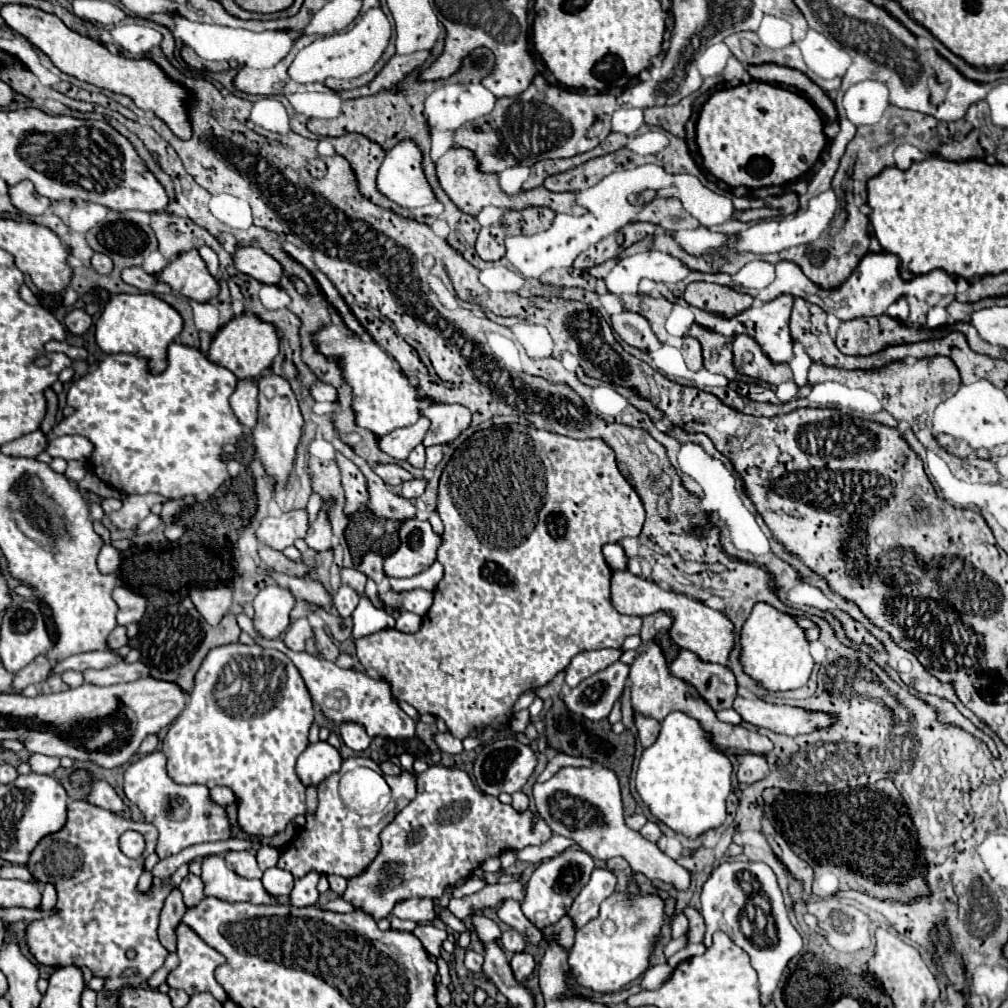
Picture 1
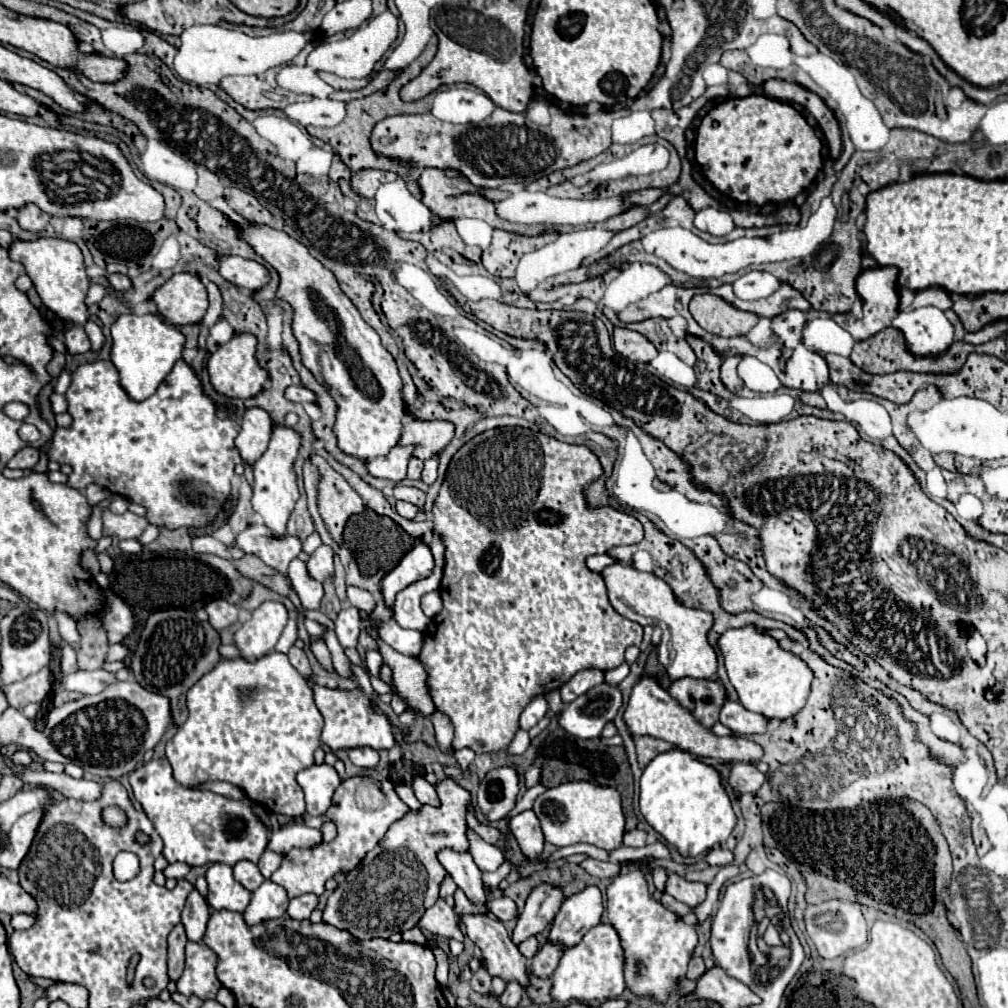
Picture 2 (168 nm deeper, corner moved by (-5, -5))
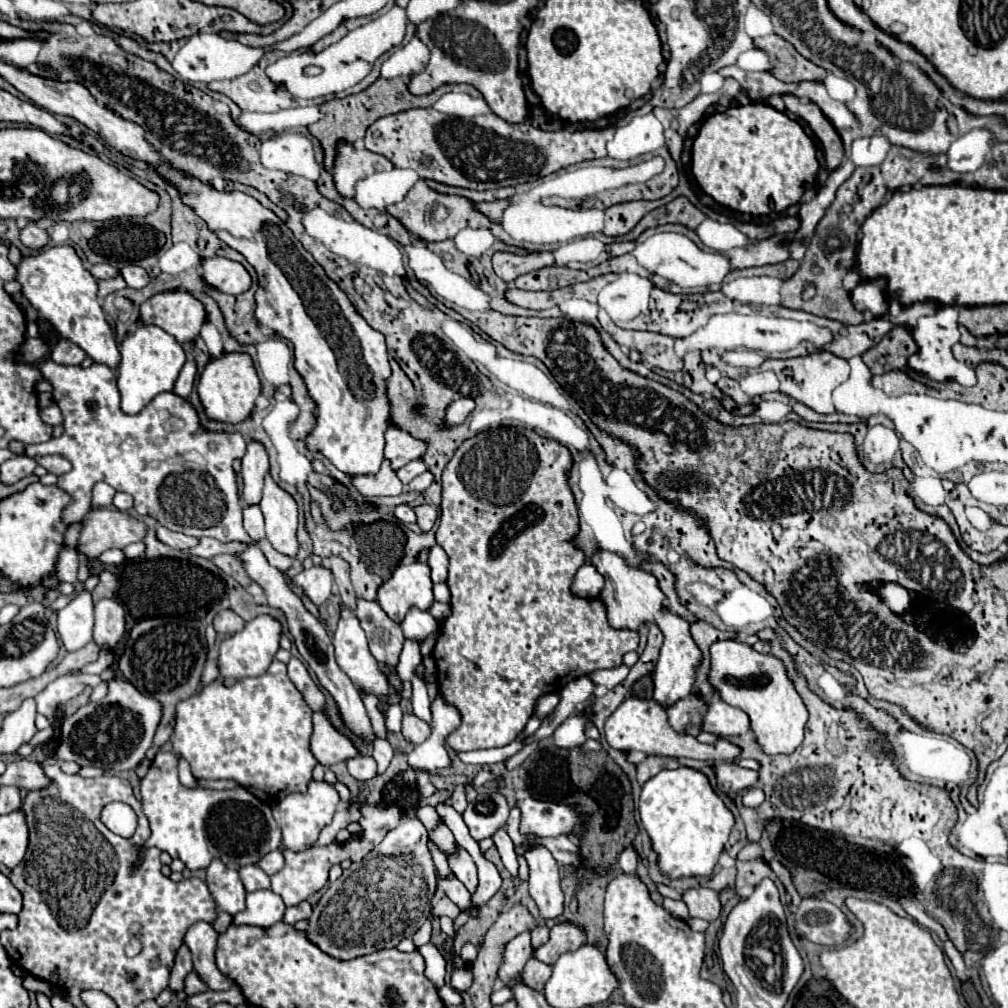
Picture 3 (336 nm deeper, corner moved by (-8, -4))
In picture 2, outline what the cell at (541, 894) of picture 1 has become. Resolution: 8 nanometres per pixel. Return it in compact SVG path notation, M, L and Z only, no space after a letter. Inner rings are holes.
M547 883L535 887L527 899L523 913L519 915L519 921L517 921L517 927L513 929L511 941L515 945L519 945L527 937L541 933L547 927L547 923L551 923L555 919L561 903L563 903L563 895L559 889L555 889Z

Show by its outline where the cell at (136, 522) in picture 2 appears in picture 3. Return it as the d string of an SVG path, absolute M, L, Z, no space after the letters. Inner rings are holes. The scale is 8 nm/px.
M115 507L90 510L84 516L84 528L78 548L88 558L98 558L104 550L126 548L146 536L148 526L128 512Z

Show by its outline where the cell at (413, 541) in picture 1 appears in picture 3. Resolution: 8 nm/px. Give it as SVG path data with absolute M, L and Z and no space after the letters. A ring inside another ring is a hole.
M418 560L398 566L392 578L378 588L376 600L382 610L398 624L402 622L410 606L428 610L430 602L434 602L430 566Z

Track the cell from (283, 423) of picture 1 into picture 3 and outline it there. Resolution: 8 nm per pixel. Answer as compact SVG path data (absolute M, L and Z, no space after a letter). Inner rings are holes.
M268 472L264 478L264 492L260 500L260 510L266 520L266 538L270 544L288 556L296 556L296 526L298 526L298 504L296 500L280 488L272 474Z

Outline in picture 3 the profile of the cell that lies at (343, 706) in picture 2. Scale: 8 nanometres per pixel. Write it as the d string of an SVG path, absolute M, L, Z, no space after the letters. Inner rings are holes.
M324 710L314 712L314 732L310 738L310 750L316 756L316 760L324 766L332 766L336 762L342 762L360 754L354 742L334 728L334 724L330 722Z

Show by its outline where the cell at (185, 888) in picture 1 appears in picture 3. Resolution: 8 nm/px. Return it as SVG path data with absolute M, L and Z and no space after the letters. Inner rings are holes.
M202 920L194 922L184 936L184 942L188 944L192 952L194 970L208 984L208 988L210 990L230 990L234 982L226 978L224 974L220 974L214 962L216 940L218 940L218 932L210 926L210 922L202 922Z

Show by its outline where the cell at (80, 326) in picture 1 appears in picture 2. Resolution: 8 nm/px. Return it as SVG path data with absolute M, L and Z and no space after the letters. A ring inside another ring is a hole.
M69 327L65 331L65 347L71 355L79 355L79 353L87 353L91 349L89 337L83 331L83 327Z

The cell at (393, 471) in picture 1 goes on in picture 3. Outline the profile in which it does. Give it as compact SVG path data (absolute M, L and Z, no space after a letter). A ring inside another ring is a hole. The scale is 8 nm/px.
M420 504L420 506L414 506L414 512L416 512L416 516L418 516L418 526L420 526L420 530L422 530L422 532L428 532L428 530L434 526L434 522L436 522L436 516L438 516L436 508L430 506L430 504Z

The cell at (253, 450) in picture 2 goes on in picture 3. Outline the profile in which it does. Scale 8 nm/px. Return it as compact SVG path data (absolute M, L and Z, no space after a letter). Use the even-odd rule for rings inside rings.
M248 442L246 454L242 458L242 478L244 478L244 492L242 500L246 504L258 504L262 496L262 482L268 470L268 452L262 442Z

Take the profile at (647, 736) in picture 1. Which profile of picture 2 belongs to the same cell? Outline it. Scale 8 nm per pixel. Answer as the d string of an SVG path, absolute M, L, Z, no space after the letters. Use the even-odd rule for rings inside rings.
M637 737L635 747L637 747L637 761L639 761L641 769L645 769L655 755L673 749L671 743L661 741L661 739L653 739L653 737Z

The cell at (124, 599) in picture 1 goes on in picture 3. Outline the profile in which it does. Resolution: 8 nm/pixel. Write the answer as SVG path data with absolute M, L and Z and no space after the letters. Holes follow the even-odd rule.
M100 600L94 614L94 642L102 650L112 650L126 632L126 610L118 600Z

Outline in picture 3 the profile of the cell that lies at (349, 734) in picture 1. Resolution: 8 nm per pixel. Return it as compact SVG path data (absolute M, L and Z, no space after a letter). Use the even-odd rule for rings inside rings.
M356 756L356 758L350 758L348 760L348 770L350 770L350 774L356 780L366 782L372 776L376 776L376 760L372 756Z

